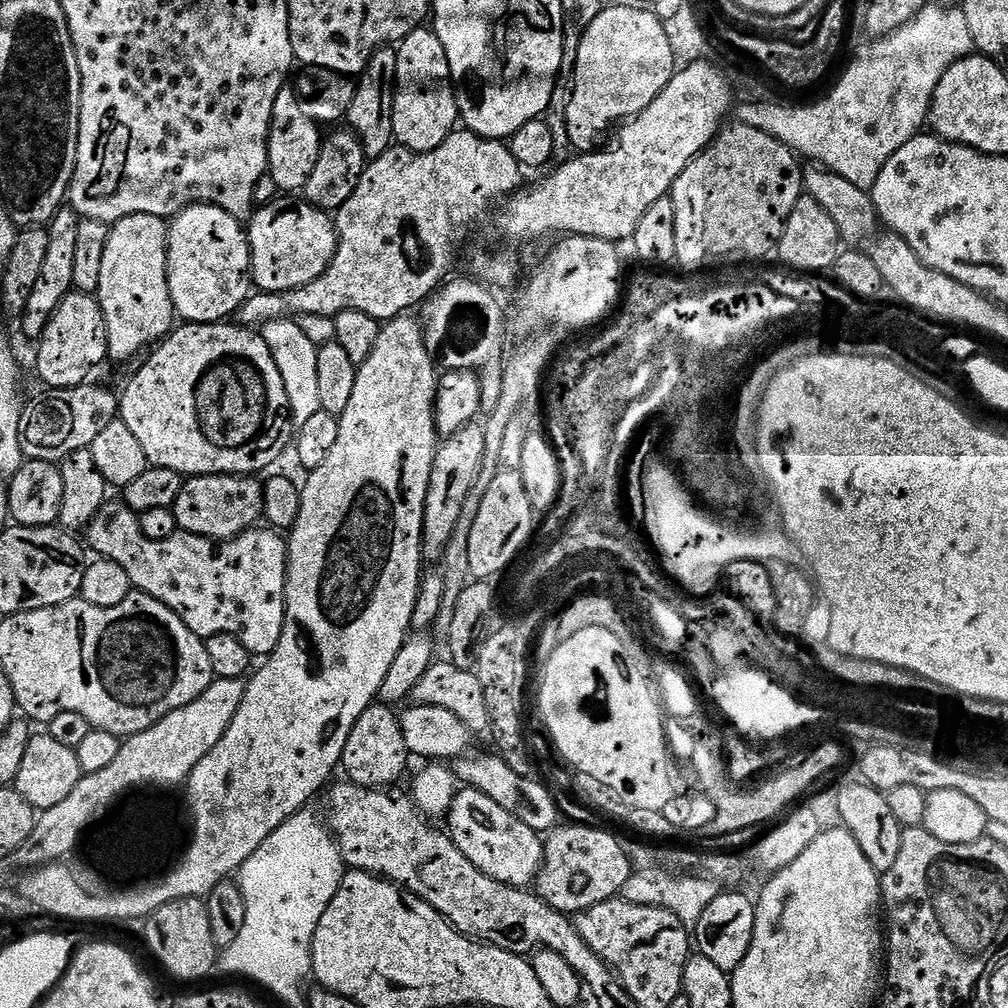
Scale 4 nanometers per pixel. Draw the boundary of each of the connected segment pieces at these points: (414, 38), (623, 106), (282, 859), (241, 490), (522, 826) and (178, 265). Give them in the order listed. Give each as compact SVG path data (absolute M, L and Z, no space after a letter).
M417 26L399 41L396 48L396 75L394 77L394 95L390 100L392 117L391 135L397 145L412 152L436 152L444 139L457 127L459 121L459 104L455 95L444 89L444 80L449 79L446 50L438 42L435 32L428 26Z
M608 6L604 12L589 19L586 26L588 29L576 48L576 85L572 88L572 97L569 98L568 104L566 103L569 138L580 150L587 149L591 145L588 143L598 139L611 124L619 125L645 112L656 101L658 94L667 86L678 68L664 22L651 10L643 12L640 8Z
M310 811L294 813L240 867L238 883L240 892L244 895L246 918L242 921L242 930L238 930L238 938L234 938L234 942L223 949L218 960L219 967L224 967L232 976L245 976L256 984L276 984L279 980L288 980L291 976L298 975L303 968L305 971L309 967L312 935L316 933L316 924L322 910L332 903L332 899L340 891L345 877L340 870L346 866L342 857L336 860L336 853L340 850L337 841Z
M197 474L185 479L174 505L176 527L189 536L227 542L243 536L262 516L262 488L240 474Z
M461 787L455 803L456 834L464 852L472 857L474 866L478 866L482 874L509 884L511 888L527 889L539 875L544 862L541 833L474 787Z
M196 203L187 205L188 216L184 216L180 224L172 224L176 232L168 230L168 289L175 315L181 321L214 323L231 317L228 315L248 300L244 295L244 280L240 280L240 288L236 288L236 284L228 284L228 276L220 272L224 256L228 256L228 240L236 240L236 232L245 225L233 223L231 214L215 203Z

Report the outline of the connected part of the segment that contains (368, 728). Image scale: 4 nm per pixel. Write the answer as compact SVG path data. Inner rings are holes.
M373 706L368 708L356 719L356 725L352 727L342 744L342 768L348 771L347 779L357 789L364 790L371 784L379 784L387 781L395 785L397 779L409 767L410 762L404 758L403 730L397 713L388 706Z

